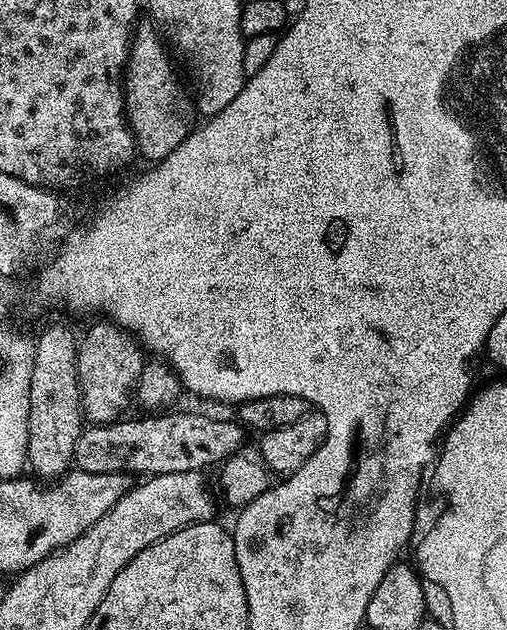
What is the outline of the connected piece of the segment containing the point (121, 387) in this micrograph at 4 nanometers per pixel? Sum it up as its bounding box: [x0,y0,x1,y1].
[78,319,144,425]

